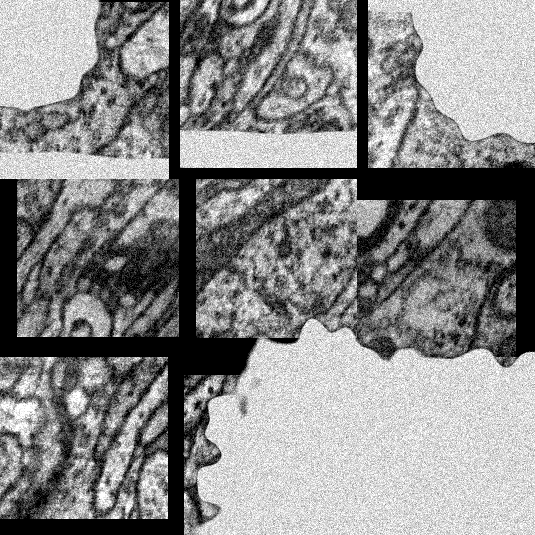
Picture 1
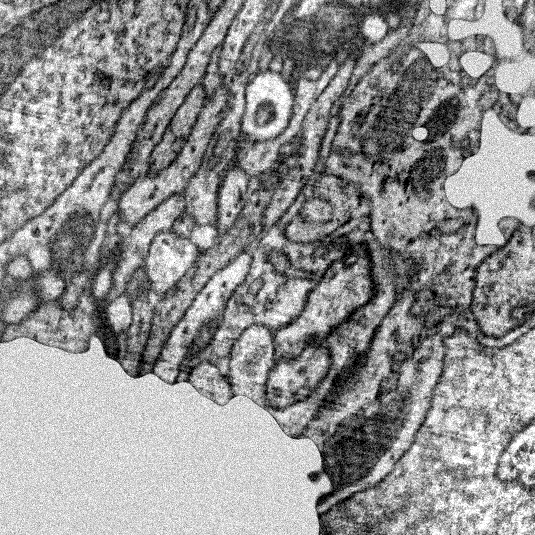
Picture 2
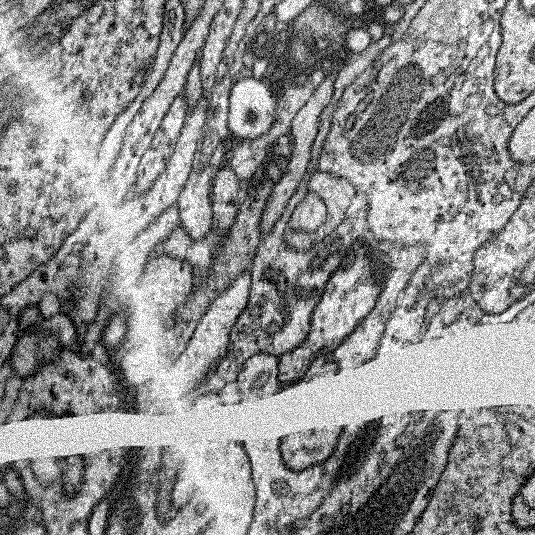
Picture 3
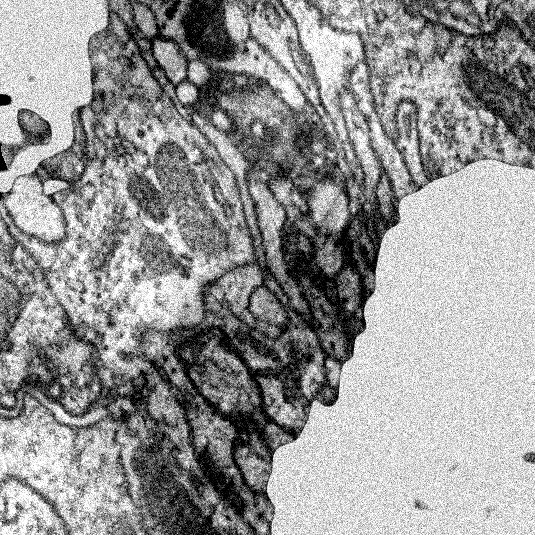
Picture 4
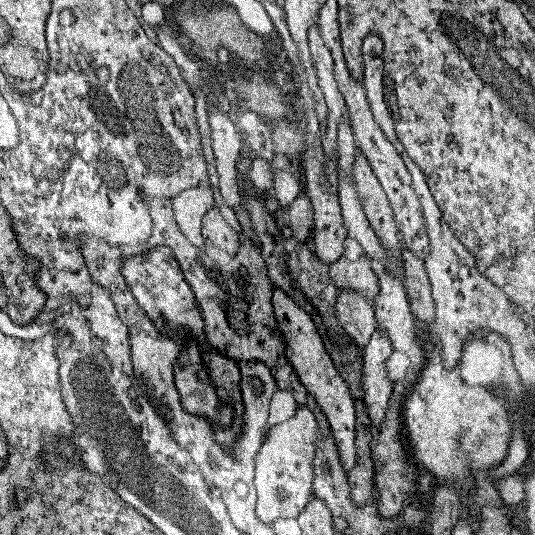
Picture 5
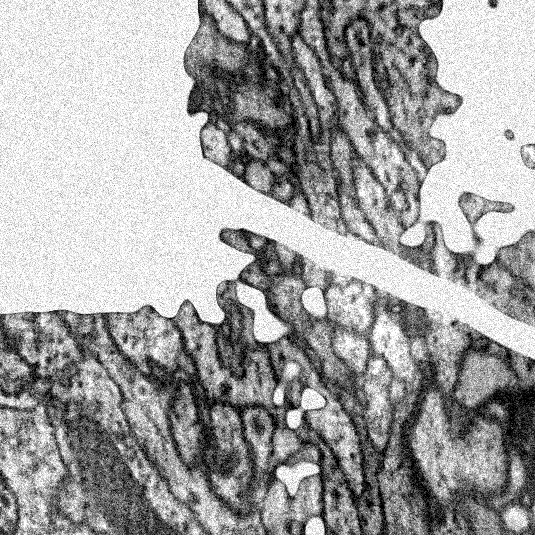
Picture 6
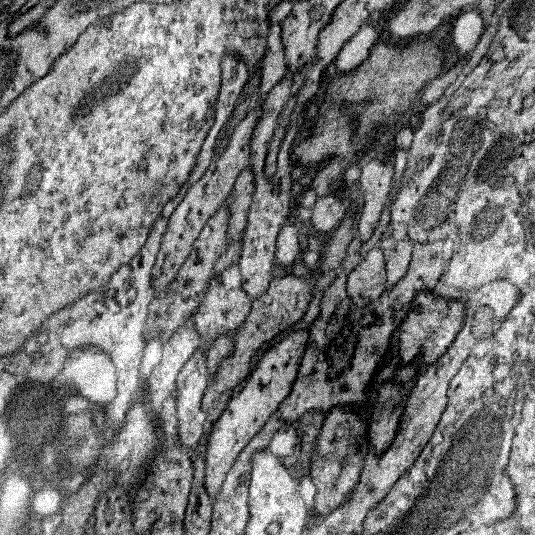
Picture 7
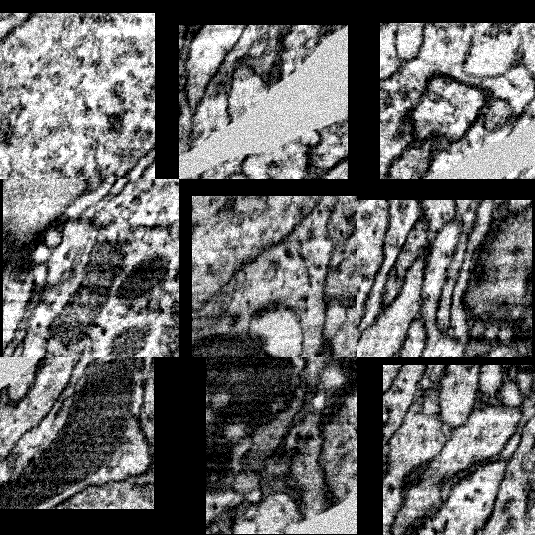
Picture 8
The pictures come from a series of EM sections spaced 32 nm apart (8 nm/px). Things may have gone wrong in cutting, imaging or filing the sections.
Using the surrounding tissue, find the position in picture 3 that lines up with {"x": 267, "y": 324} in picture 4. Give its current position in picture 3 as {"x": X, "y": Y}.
{"x": 309, "y": 233}

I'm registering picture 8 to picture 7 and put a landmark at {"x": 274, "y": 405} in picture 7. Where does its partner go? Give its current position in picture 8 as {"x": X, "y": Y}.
{"x": 468, "y": 534}

